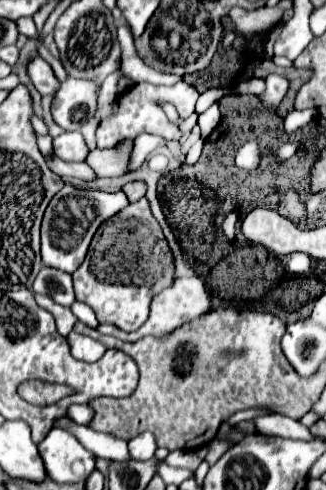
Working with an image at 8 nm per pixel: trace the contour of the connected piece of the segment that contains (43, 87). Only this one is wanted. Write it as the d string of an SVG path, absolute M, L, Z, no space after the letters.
M39 55L31 57L31 61L27 63L27 73L31 77L31 83L41 95L53 95L57 91L59 81L55 81L55 73L49 67L49 63L43 61Z

